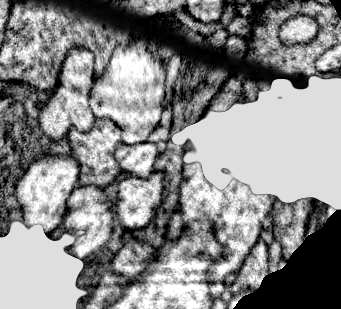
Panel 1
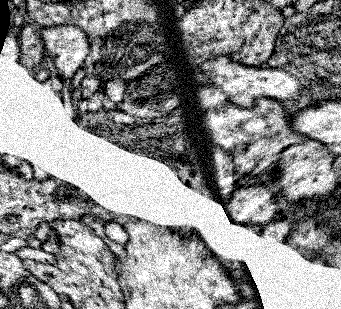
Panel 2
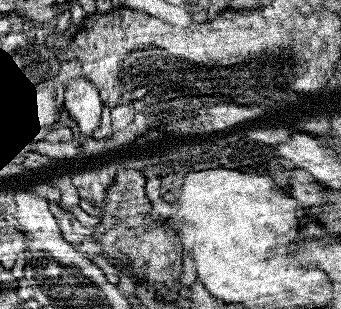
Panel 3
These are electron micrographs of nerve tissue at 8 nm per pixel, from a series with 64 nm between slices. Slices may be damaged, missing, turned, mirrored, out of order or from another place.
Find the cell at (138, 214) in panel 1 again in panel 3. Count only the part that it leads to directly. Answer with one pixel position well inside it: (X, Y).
(328, 167)

